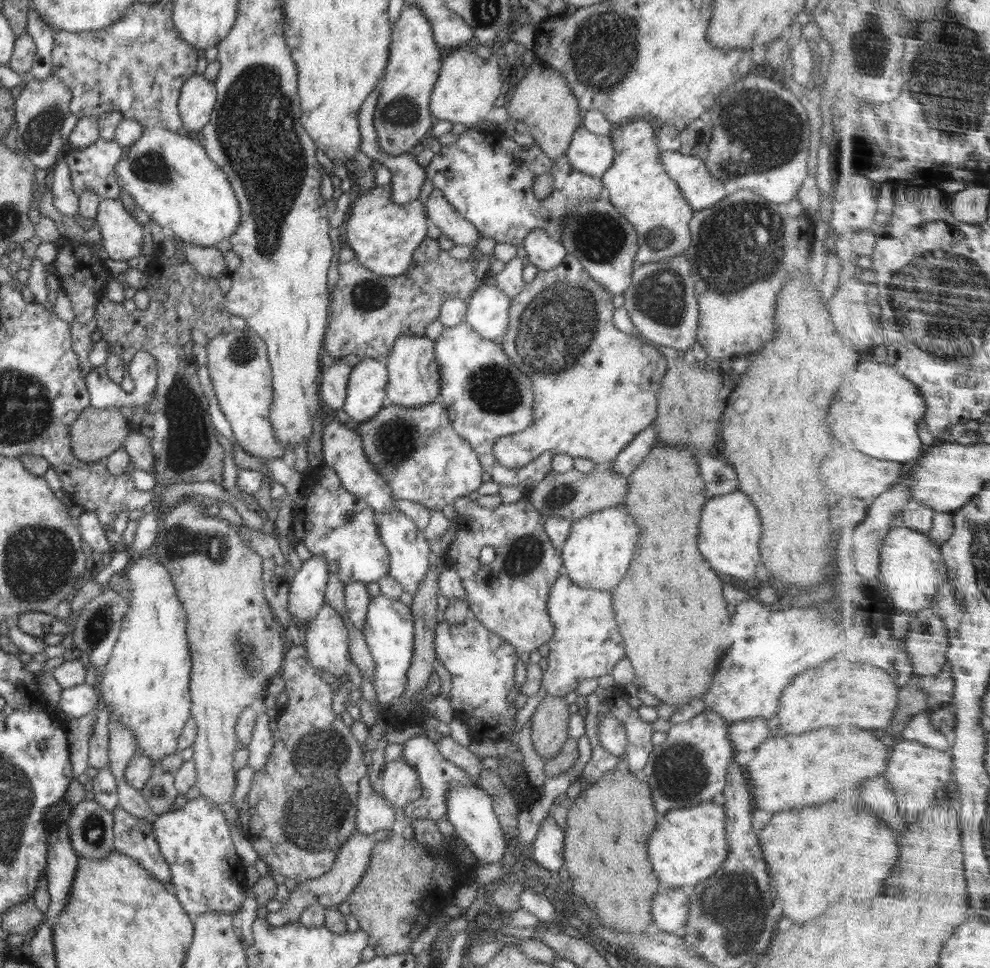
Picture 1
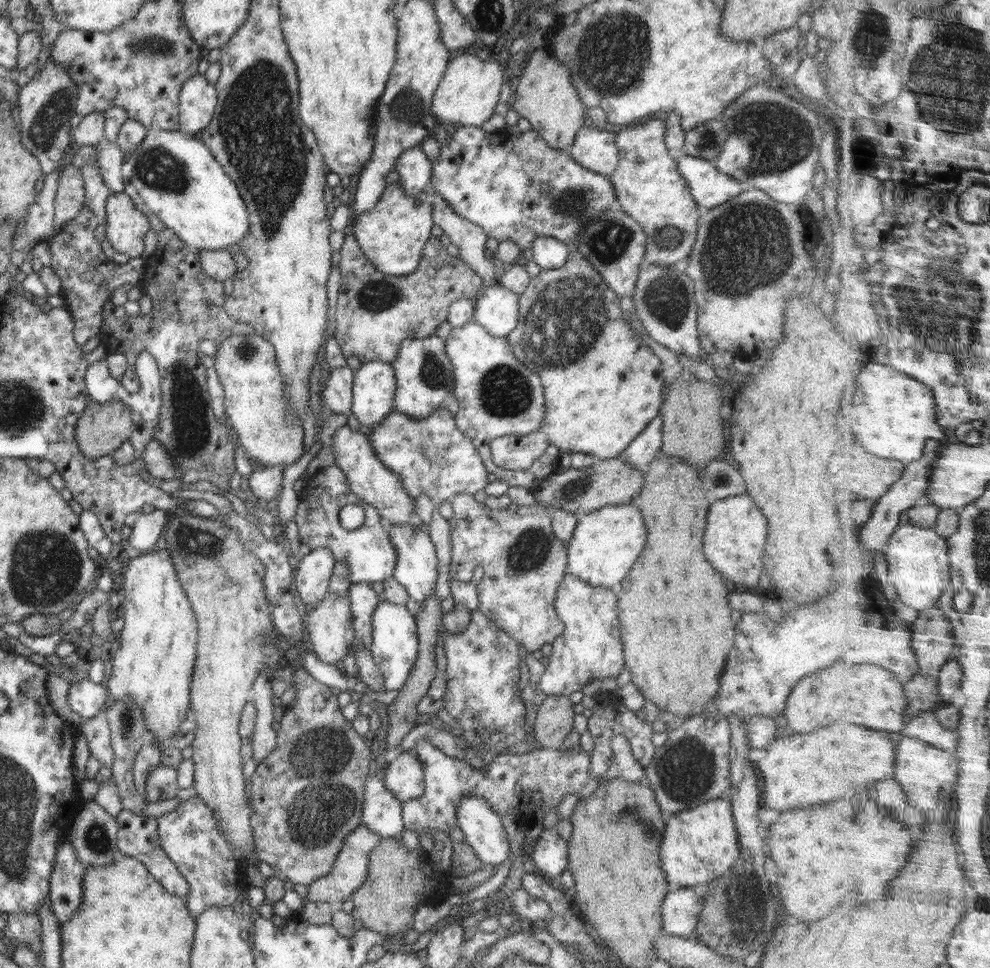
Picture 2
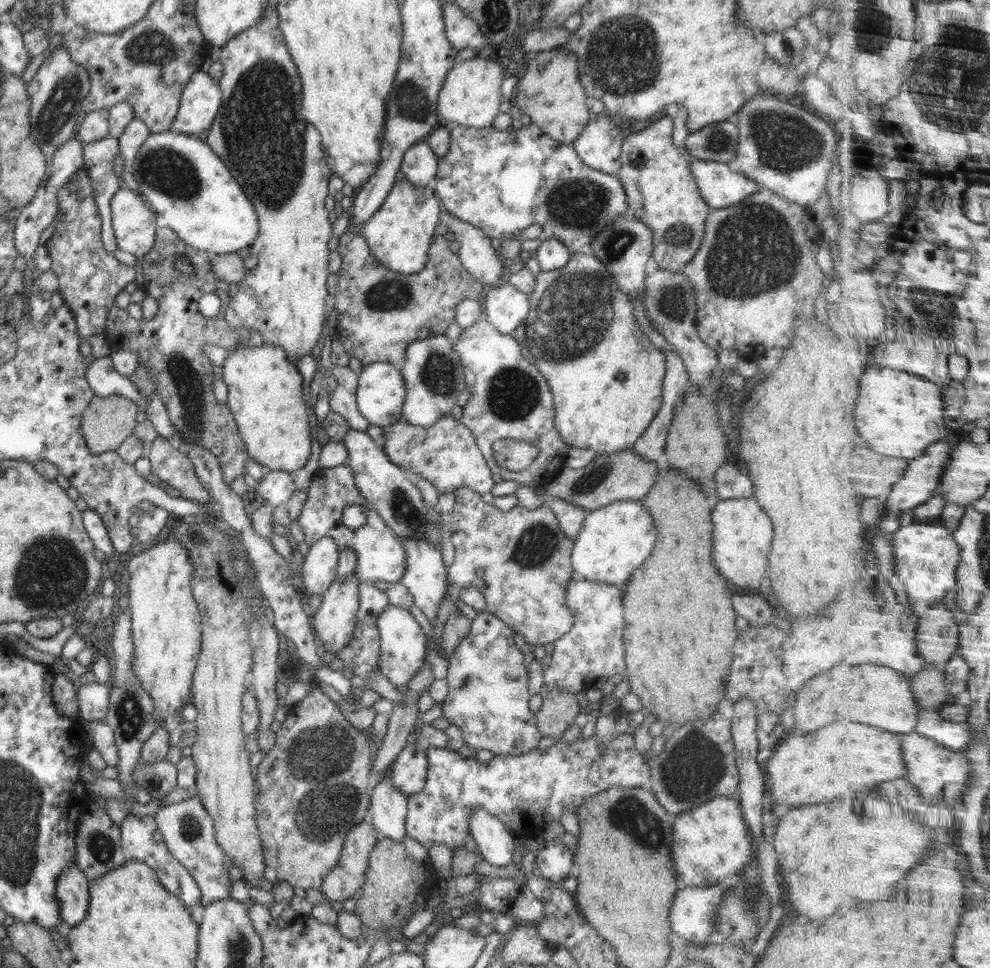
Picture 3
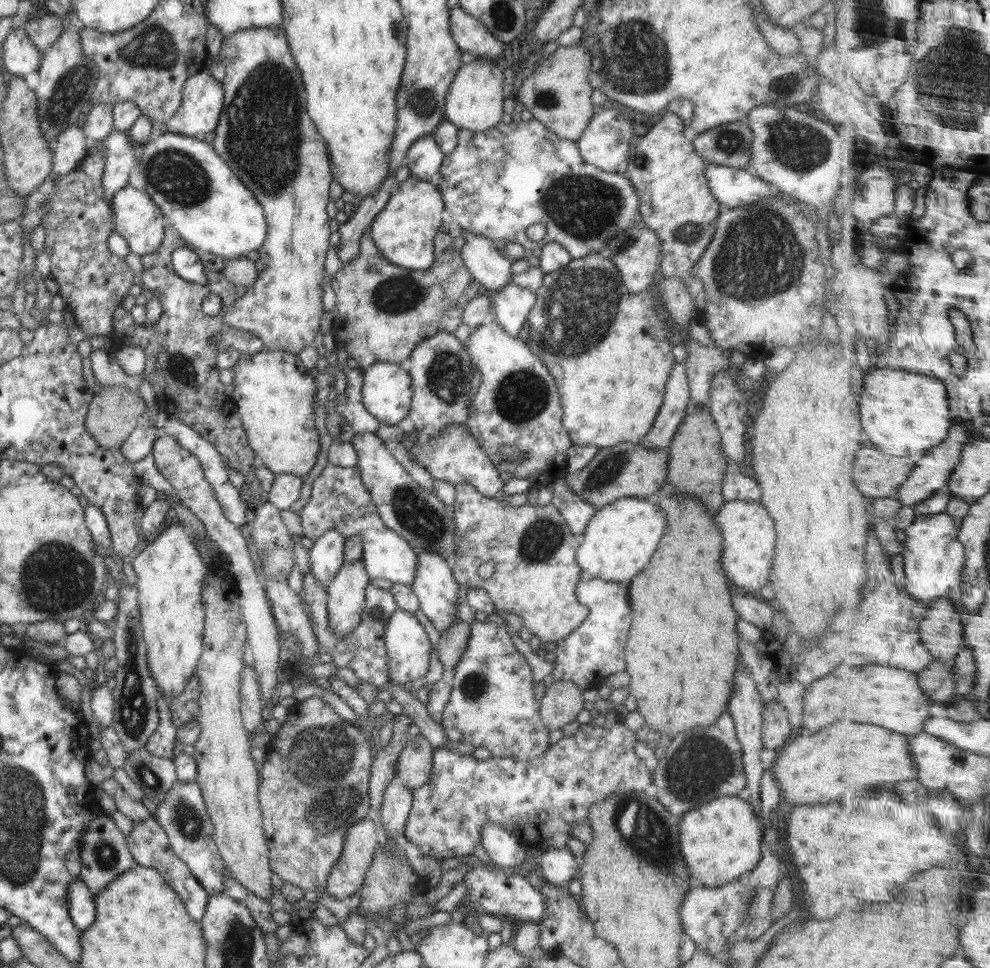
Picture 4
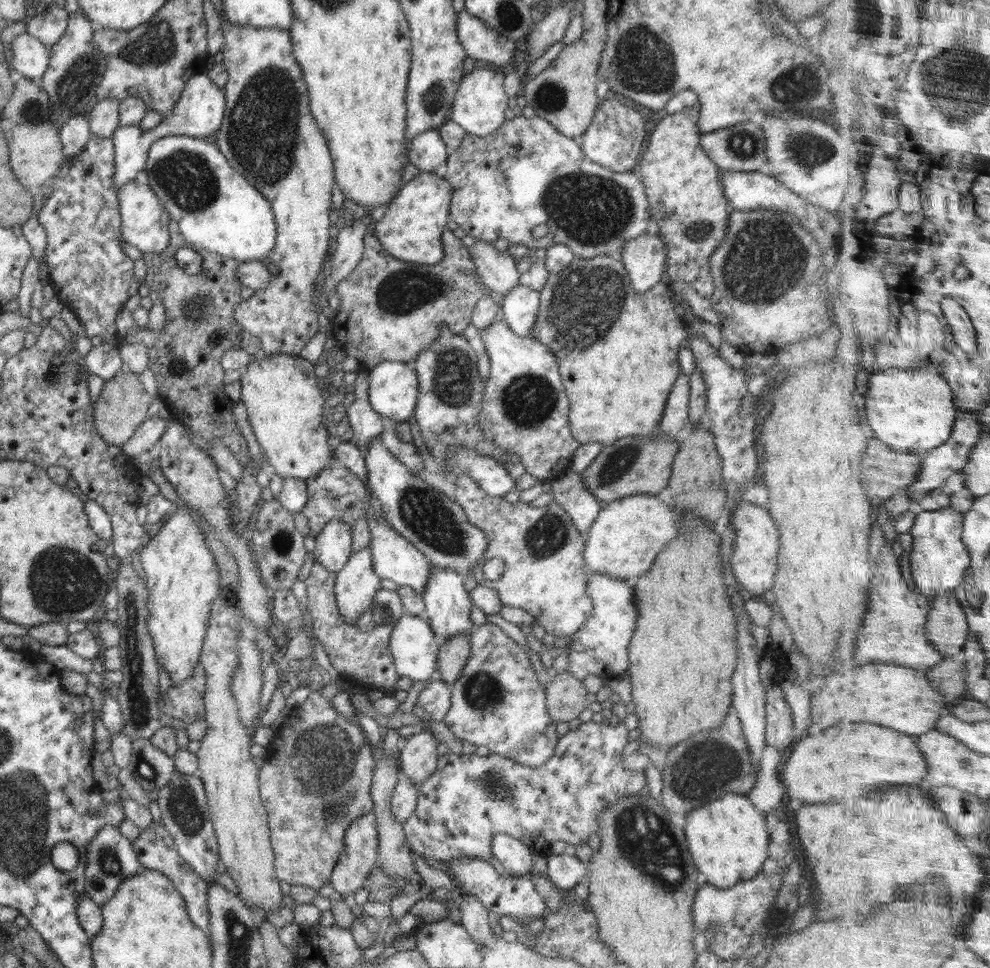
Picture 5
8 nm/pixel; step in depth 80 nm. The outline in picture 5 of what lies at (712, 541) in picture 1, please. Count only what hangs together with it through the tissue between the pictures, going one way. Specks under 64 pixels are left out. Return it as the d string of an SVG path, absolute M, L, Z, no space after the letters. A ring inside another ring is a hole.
M742 501L729 514L729 522L735 530L735 549L731 556L731 572L746 595L761 599L761 595L772 590L780 548L779 532L771 514L765 507Z

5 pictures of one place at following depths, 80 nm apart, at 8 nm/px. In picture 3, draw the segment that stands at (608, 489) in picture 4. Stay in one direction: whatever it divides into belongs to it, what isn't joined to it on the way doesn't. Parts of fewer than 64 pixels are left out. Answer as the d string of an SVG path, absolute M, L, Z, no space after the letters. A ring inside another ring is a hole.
M624 449L612 454L596 456L588 466L579 468L564 467L557 477L547 484L545 494L559 496L564 502L575 504L586 511L593 511L620 500L639 500L656 482L657 474L664 467L664 460L642 459L634 450Z

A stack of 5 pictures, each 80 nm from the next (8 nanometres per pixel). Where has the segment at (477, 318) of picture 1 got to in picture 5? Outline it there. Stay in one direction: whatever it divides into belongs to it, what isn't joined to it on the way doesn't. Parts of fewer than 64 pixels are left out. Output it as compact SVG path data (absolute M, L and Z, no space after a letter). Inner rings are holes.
M522 284L498 297L499 319L505 321L512 333L520 337L531 337L540 312L539 291Z

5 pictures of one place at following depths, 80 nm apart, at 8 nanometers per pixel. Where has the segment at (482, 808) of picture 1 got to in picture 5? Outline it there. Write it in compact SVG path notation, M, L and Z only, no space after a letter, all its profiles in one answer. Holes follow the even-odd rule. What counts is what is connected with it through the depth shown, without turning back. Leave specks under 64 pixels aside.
M496 833L492 839L492 853L510 874L518 876L532 874L535 852L522 841L504 833Z

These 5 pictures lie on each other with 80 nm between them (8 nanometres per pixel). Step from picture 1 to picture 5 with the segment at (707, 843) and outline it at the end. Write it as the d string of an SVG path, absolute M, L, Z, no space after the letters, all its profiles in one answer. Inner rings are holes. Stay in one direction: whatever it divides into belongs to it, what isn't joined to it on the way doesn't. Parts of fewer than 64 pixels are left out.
M729 793L713 802L702 805L701 808L692 810L685 816L686 845L688 845L694 867L705 876L705 883L718 888L728 888L760 874L764 862L770 858L765 815L765 812L760 812L755 808L747 794Z

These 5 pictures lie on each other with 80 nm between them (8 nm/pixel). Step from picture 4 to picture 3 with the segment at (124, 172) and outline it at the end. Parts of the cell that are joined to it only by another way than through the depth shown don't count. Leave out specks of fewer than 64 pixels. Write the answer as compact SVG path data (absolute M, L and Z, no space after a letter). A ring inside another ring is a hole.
M108 136L98 142L84 144L84 164L80 168L87 170L87 175L91 178L95 203L102 221L100 240L104 249L109 253L119 249L111 223L111 198L118 189L124 187L122 176L117 176L117 172L115 172L113 162L116 157L122 157L118 146L118 137Z

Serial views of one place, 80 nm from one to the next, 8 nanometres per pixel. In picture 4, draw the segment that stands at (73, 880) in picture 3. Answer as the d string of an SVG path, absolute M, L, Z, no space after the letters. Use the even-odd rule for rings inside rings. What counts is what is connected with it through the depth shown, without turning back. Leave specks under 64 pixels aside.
M78 877L67 890L67 903L70 919L74 927L82 932L90 928L96 922L95 896L84 884L81 877Z

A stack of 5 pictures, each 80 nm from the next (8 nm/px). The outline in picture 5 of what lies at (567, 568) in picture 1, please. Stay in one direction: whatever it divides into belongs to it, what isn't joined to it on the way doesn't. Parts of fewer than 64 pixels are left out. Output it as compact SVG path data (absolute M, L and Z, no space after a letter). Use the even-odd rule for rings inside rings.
M634 494L605 504L598 513L596 520L588 529L583 552L584 562L594 573L606 574L614 578L634 578L644 574L652 564L654 558L658 556L664 545L677 537L677 523L680 518L674 510L674 506L662 501L657 494Z

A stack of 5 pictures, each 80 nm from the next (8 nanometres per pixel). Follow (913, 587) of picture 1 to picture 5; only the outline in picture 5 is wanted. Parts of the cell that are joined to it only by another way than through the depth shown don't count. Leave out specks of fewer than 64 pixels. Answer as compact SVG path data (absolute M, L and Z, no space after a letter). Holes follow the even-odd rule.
M955 506L917 512L916 521L911 530L911 535L914 538L914 555L907 559L907 574L915 582L918 593L923 594L924 597L930 596L930 593L936 597L947 591L952 591L966 581L968 569L971 568L972 557L971 549L963 539L965 521L966 514L963 511L956 510Z

